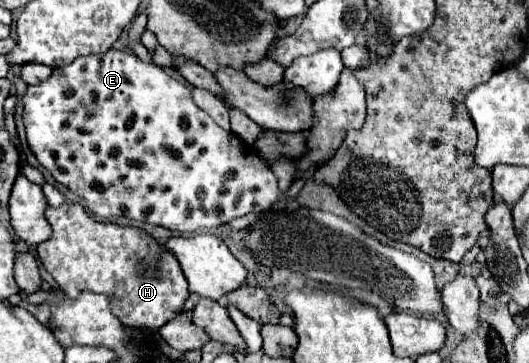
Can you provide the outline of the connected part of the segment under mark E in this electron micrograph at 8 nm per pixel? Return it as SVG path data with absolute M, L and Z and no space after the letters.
M108 50L106 54L98 56L82 56L76 58L72 64L54 68L50 78L46 82L28 86L26 94L22 96L24 104L24 126L26 126L26 136L28 136L28 146L38 158L38 162L52 174L56 182L78 194L80 198L86 200L88 208L98 216L98 218L130 218L130 220L140 220L140 222L150 222L154 226L164 226L168 230L176 232L196 232L202 228L216 228L220 224L226 224L238 216L246 216L250 212L260 212L268 210L274 202L278 202L284 192L278 190L276 176L272 174L270 166L254 152L252 146L246 146L236 134L222 130L204 110L200 110L190 94L190 88L180 84L176 78L168 76L160 66L152 62L142 62L138 56L124 52L124 50Z

